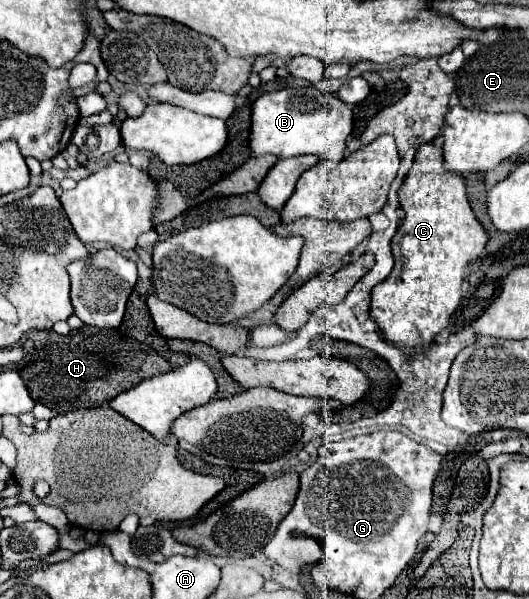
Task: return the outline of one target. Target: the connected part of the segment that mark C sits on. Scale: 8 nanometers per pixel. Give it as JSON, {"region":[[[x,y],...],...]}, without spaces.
{"region":[[[435,142],[419,146],[413,168],[399,188],[399,204],[405,212],[405,220],[391,242],[395,268],[391,270],[391,276],[387,276],[387,280],[377,284],[371,292],[371,316],[375,318],[379,330],[385,334],[387,342],[403,348],[423,348],[433,342],[433,338],[449,324],[463,297],[461,286],[465,268],[471,258],[481,256],[489,236],[469,206],[465,178],[443,168],[443,150],[435,146]]]}

